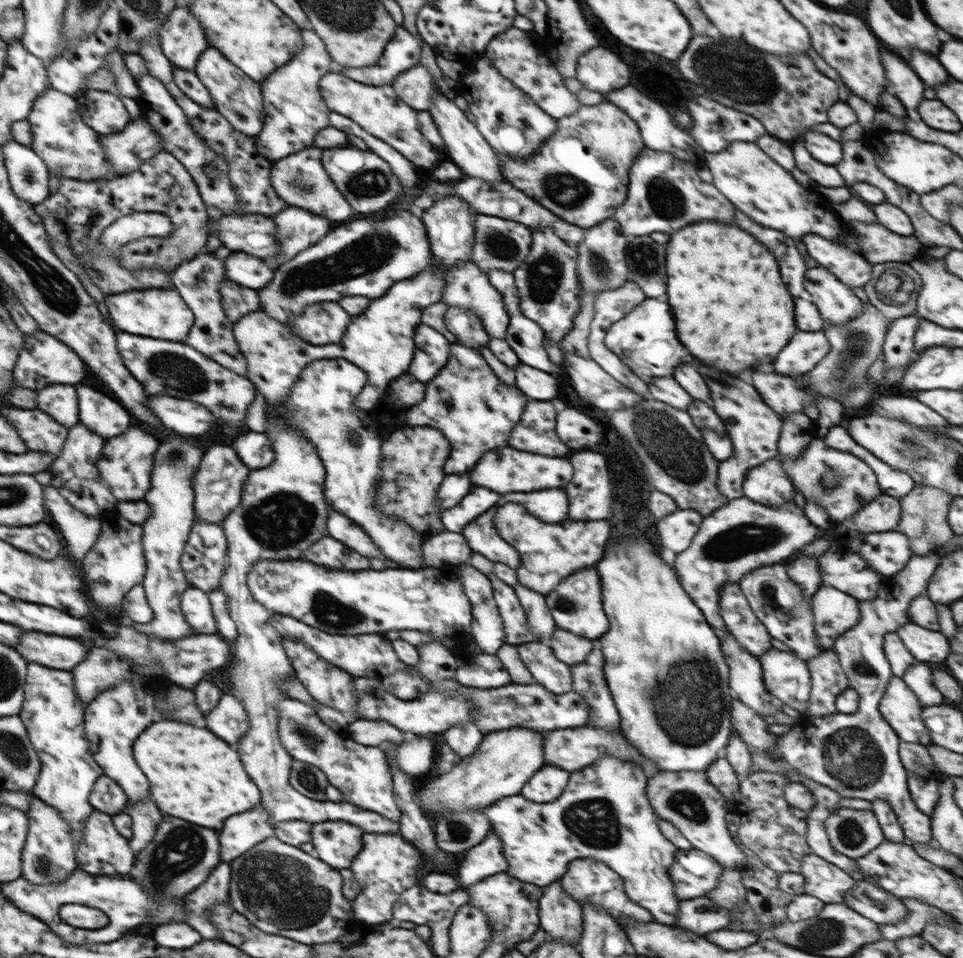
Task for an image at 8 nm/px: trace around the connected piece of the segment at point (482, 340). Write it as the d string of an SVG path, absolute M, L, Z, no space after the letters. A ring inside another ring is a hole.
M450 306L443 319L446 328L456 337L459 344L473 349L487 346L489 334L475 312L459 306Z

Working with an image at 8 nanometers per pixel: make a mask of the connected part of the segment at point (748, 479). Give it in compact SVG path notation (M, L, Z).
M777 456L749 471L743 482L743 494L753 502L768 508L780 508L782 504L792 504L795 490L793 482L782 470Z

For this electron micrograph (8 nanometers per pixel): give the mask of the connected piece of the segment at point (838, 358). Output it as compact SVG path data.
M870 301L863 302L863 311L856 319L844 324L826 324L822 330L829 342L827 355L820 359L811 371L791 377L790 375L752 374L752 386L760 393L762 400L782 419L791 412L803 412L807 404L817 404L818 396L835 400L841 392L849 392L867 380L866 372L883 352L883 342L889 329L886 315Z

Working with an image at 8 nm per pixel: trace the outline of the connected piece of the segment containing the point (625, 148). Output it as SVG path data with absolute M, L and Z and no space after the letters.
M604 101L594 106L582 105L574 114L557 120L554 134L527 159L513 159L497 153L506 182L514 185L538 204L562 220L588 229L613 216L627 197L629 170L645 147L638 125L615 104Z

